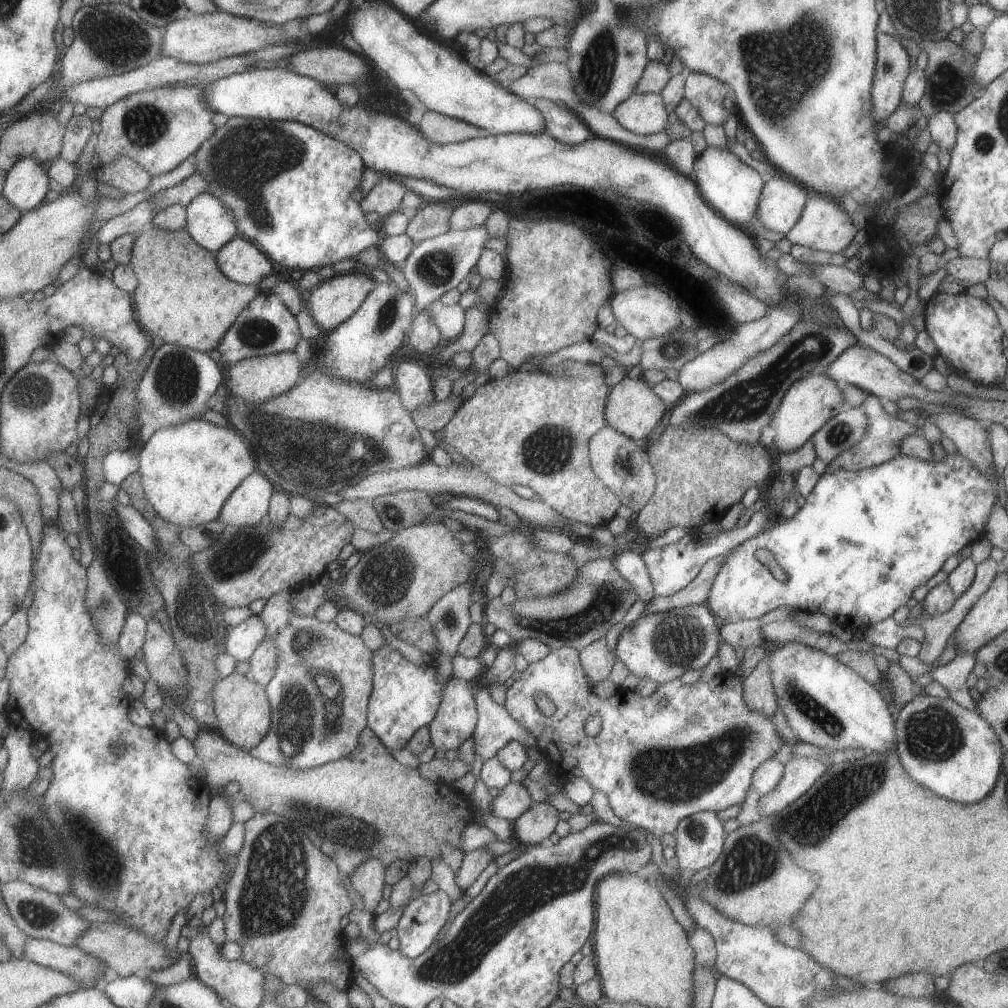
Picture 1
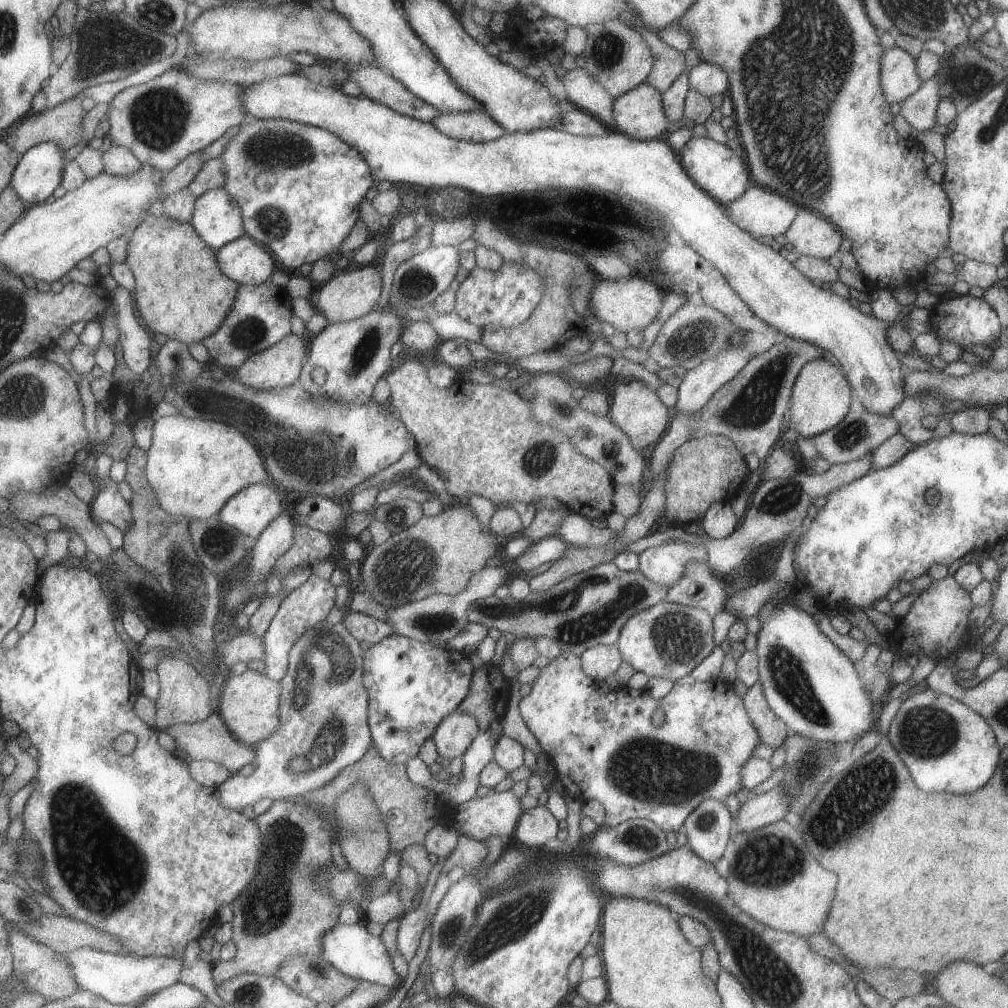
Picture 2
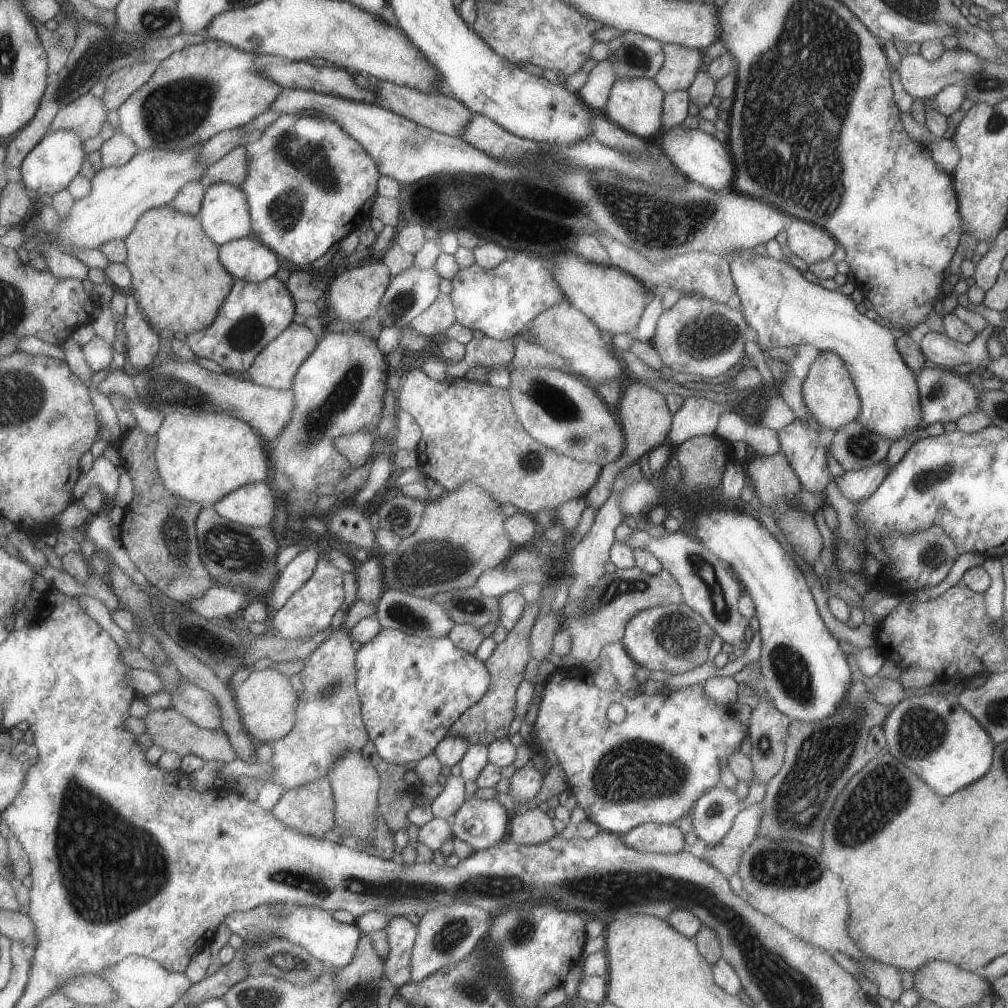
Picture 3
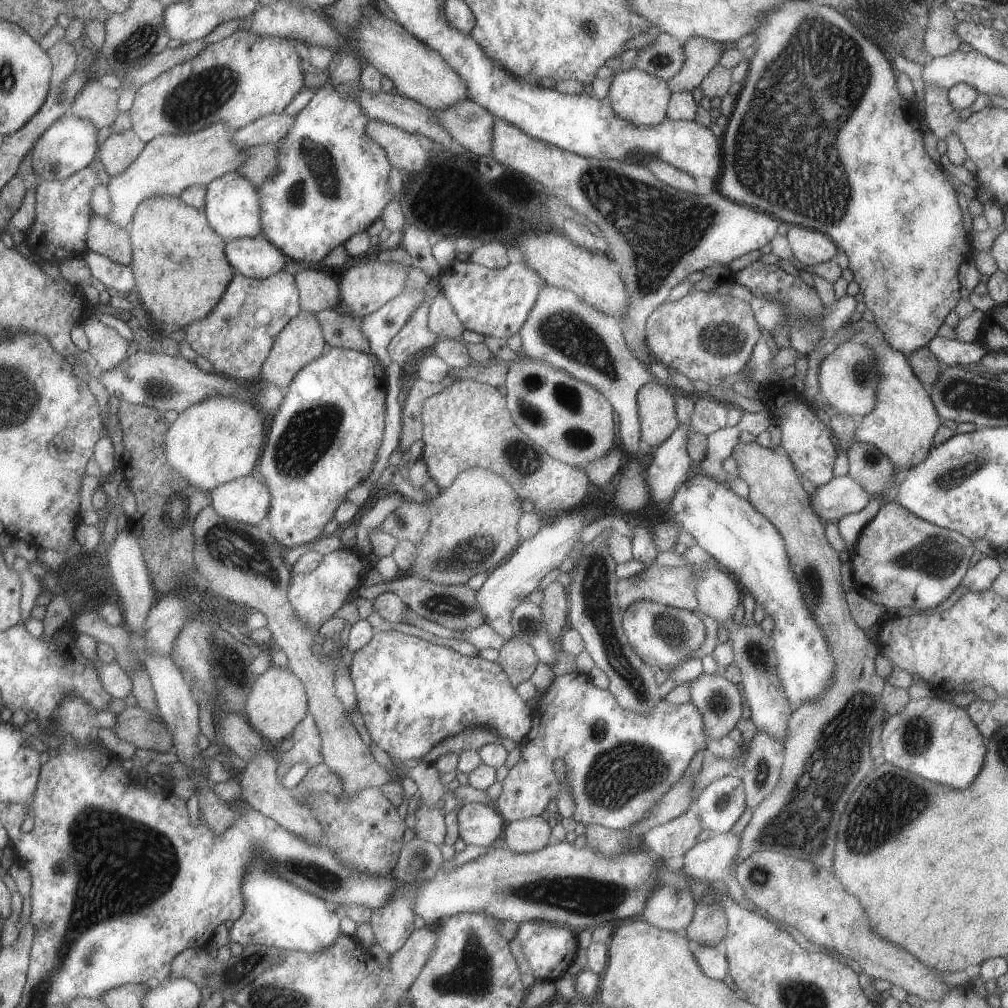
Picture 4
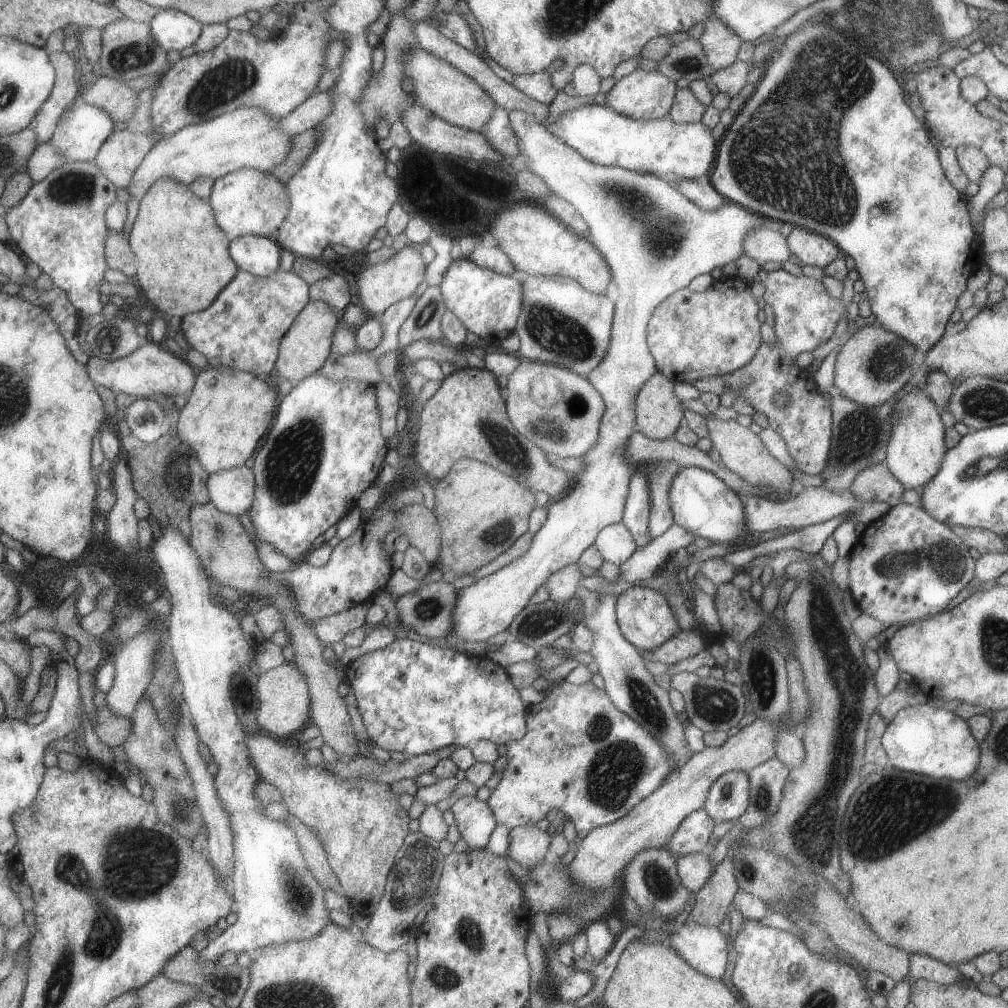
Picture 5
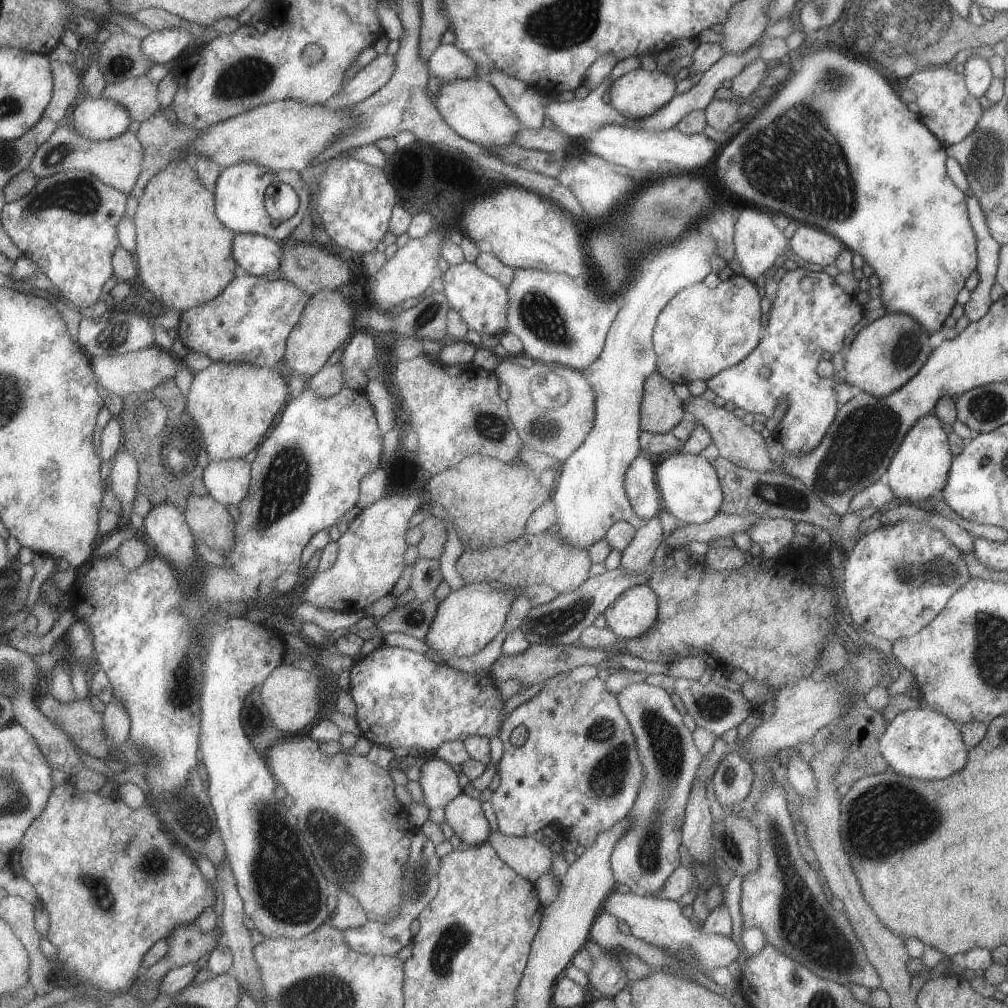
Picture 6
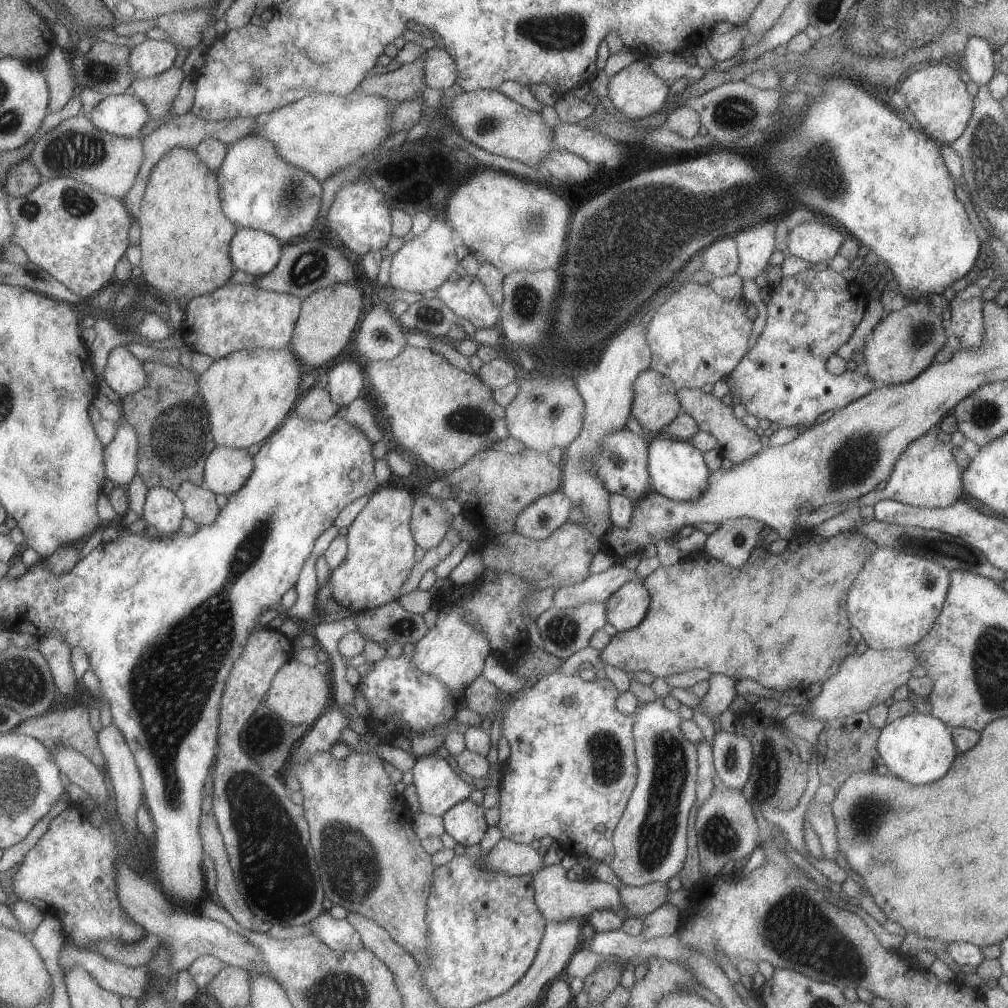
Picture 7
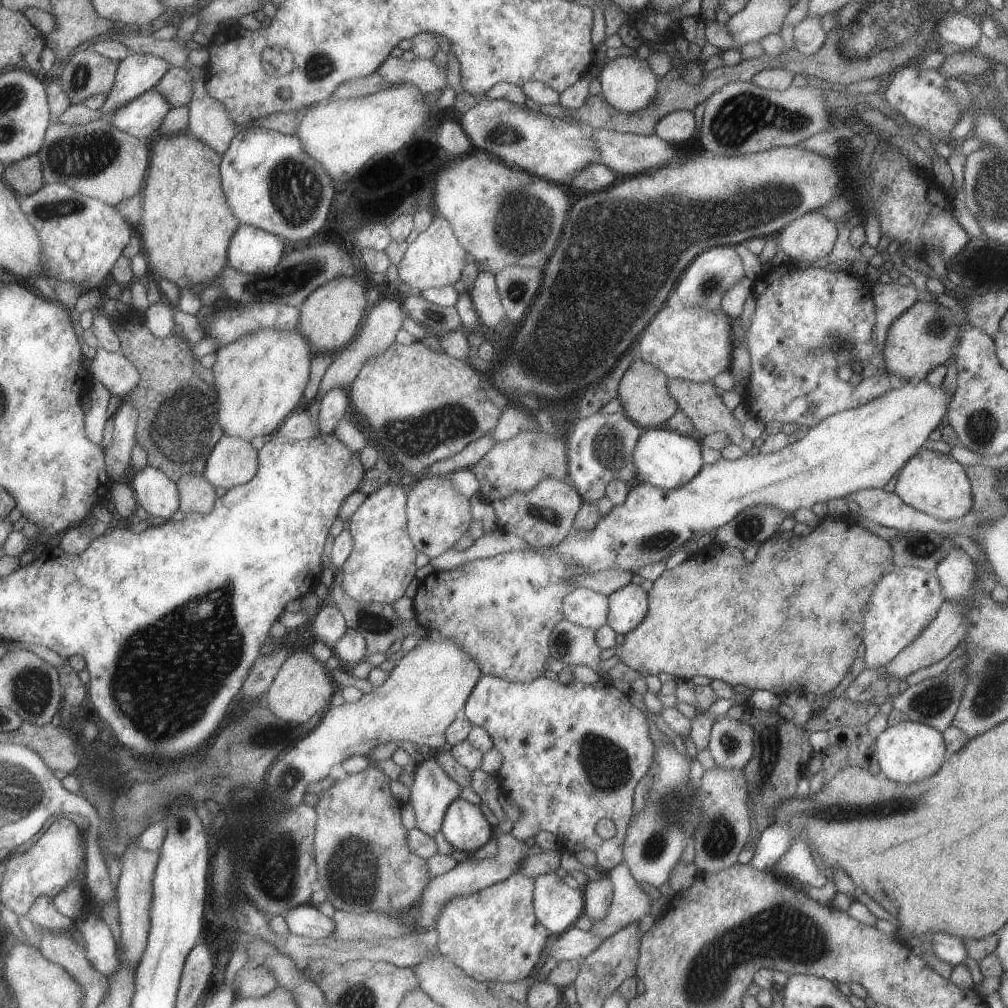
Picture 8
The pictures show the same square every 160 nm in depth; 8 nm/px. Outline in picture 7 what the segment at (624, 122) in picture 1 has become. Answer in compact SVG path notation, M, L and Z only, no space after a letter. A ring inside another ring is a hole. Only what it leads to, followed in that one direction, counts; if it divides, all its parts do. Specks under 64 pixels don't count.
M641 59L608 77L607 97L631 121L661 111L669 92L669 83L657 78L650 65Z

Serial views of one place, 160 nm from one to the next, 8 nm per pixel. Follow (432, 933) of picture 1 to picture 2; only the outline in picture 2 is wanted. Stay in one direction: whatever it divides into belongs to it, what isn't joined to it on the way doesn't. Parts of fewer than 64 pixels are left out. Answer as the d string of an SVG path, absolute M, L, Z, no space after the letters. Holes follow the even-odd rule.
M441 872L434 883L431 895L425 905L419 904L416 910L409 907L399 920L399 926L396 932L396 950L408 963L419 944L419 938L426 923L430 924L433 913L443 898L446 890L449 888L450 880L447 879L447 873Z

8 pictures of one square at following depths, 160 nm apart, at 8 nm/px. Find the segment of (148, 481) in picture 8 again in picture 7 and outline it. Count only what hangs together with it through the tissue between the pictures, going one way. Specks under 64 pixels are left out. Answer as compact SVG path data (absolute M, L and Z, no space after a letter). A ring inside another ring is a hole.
M159 485L147 489L141 516L147 526L153 526L159 534L167 536L179 531L183 516L182 502L176 493Z

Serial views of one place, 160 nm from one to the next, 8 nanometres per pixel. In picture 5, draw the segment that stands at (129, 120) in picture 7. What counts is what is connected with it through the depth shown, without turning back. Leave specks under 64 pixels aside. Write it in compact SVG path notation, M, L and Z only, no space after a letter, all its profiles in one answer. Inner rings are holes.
M74 101L59 118L57 127L53 130L49 142L57 150L57 154L63 156L65 162L92 162L101 144L107 140L107 136L113 132L114 122L111 122L109 114L101 108L95 108L91 104L83 104Z

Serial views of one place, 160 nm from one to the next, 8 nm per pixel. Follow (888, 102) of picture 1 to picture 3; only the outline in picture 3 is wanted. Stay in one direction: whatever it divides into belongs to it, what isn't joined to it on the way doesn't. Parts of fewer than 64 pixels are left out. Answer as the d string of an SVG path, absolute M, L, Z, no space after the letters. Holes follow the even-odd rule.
M957 46L954 49L944 50L938 59L932 61L925 60L920 54L903 56L896 70L899 74L903 90L913 99L921 98L924 100L935 97L947 85L963 84L970 76L979 74L982 68L982 58L980 56Z

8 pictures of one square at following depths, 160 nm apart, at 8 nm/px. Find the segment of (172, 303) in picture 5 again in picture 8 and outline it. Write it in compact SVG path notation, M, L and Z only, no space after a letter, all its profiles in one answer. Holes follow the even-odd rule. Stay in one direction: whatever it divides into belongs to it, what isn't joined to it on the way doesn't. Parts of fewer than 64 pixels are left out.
M178 132L161 136L149 158L149 169L143 188L141 226L137 237L141 250L146 254L149 270L160 278L169 280L179 290L192 290L194 286L206 286L227 265L227 246L240 223L232 216L220 184L217 156L207 144L187 134Z

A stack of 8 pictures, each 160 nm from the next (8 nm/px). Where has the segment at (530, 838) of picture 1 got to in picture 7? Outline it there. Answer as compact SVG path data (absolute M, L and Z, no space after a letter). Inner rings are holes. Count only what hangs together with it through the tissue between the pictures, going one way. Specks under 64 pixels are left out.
M501 838L483 858L483 864L493 872L505 872L509 875L532 875L543 867L543 851Z

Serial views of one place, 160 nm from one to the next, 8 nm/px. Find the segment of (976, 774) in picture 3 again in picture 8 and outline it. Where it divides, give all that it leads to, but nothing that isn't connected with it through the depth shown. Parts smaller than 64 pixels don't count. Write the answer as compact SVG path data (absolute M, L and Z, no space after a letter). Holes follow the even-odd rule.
M909 720L899 722L894 726L886 727L875 739L875 759L880 774L899 784L917 784L935 775L935 772L942 768L946 757L945 742L941 732L925 724Z

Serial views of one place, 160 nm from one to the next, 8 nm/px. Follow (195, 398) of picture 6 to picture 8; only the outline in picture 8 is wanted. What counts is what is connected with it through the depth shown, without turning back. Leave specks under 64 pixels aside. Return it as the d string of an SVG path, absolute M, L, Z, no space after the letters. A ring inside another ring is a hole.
M263 328L259 332L243 334L231 344L220 346L216 350L215 362L211 366L213 382L217 386L217 422L223 430L223 435L231 438L241 438L249 442L254 437L268 438L272 436L282 424L283 420L302 407L305 386L309 377L310 361L313 351L307 340L297 332L289 330L273 330Z

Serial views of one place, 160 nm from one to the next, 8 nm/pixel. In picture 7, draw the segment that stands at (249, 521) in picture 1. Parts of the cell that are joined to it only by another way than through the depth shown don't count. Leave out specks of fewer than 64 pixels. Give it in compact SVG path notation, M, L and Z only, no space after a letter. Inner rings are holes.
M215 445L204 460L203 486L214 495L229 496L239 490L252 471L247 449Z

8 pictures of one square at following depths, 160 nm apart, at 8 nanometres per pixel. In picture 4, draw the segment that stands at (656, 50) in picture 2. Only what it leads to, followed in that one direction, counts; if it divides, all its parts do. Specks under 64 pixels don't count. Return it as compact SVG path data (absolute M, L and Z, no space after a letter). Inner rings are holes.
M690 36L683 43L684 63L666 85L671 93L692 91L719 62L725 45L703 37Z

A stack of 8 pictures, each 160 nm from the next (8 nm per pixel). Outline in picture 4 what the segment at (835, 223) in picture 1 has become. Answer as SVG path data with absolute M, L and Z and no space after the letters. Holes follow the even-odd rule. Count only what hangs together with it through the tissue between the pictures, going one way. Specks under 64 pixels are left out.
M790 225L786 239L794 259L806 266L834 260L838 251L835 243L828 236L801 228L799 225Z

